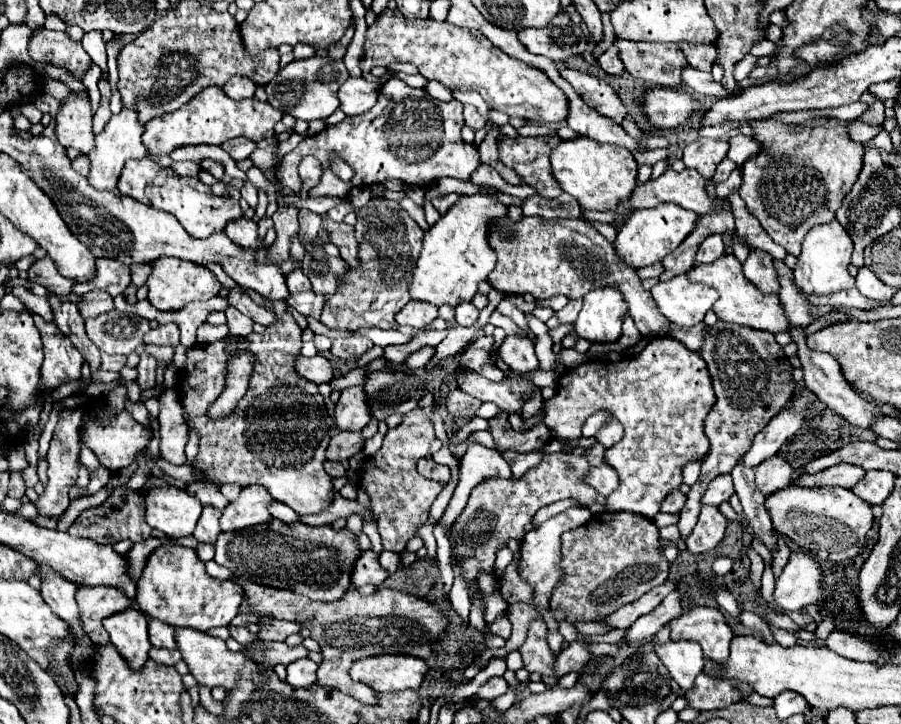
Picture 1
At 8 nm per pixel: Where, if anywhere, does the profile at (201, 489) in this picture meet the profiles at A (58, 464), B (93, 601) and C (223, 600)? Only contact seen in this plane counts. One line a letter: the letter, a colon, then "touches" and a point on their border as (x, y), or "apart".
A: apart
B: apart
C: apart

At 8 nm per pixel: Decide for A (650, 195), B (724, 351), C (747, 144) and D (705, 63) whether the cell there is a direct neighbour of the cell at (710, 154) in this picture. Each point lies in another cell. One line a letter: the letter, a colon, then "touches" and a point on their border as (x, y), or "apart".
A: touches (698, 171)
B: apart
C: touches (728, 148)
D: apart

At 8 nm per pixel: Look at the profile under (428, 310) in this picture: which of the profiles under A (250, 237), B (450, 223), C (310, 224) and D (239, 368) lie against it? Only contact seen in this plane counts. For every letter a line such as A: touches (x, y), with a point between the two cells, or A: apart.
A: apart
B: touches (425, 302)
C: apart
D: apart

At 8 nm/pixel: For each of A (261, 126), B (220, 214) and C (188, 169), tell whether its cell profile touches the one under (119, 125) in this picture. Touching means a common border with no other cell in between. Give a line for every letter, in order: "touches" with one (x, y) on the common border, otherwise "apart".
A: touches (143, 141)
B: touches (124, 166)
C: apart

